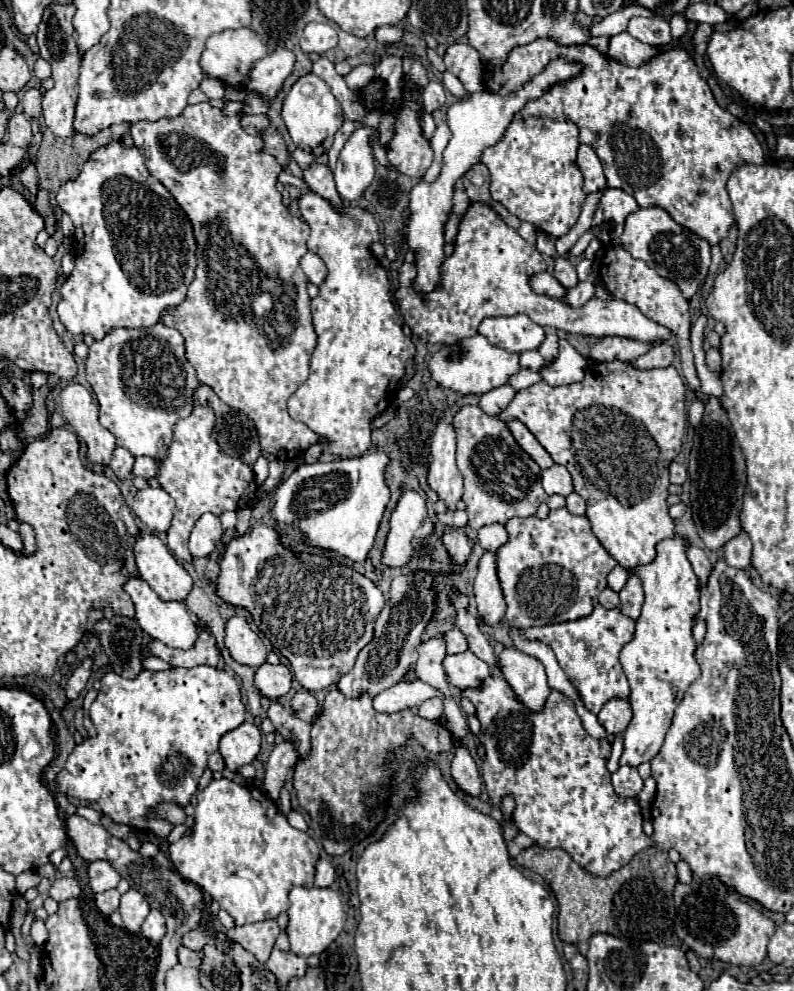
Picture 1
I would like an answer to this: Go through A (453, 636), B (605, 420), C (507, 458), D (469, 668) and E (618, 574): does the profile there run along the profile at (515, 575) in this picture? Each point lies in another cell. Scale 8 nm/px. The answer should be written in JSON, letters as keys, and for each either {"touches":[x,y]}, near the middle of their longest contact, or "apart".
{"A":"apart","B":{"touches":[598,540]},"C":{"touches":[518,516]},"D":"apart","E":{"touches":[608,575]}}

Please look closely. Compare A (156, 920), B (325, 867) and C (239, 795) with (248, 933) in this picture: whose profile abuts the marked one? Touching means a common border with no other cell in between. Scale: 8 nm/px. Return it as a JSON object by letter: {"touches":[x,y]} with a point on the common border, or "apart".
{"A":"apart","B":"apart","C":{"touches":[255,922]}}

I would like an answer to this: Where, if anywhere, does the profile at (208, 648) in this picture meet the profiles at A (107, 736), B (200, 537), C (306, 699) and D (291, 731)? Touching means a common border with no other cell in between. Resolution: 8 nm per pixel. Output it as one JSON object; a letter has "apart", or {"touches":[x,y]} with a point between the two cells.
{"A":{"touches":[196,666]},"B":"apart","C":"apart","D":"apart"}

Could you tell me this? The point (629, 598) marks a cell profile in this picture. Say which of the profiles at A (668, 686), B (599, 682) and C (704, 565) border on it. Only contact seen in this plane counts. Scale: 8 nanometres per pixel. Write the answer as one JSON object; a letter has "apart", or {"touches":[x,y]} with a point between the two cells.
{"A":{"touches":[644,595]},"B":{"touches":[625,614]},"C":"apart"}

